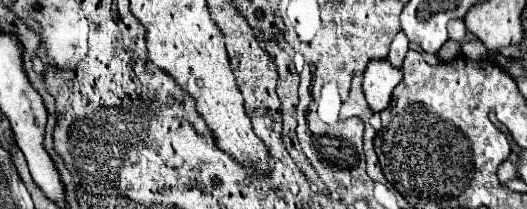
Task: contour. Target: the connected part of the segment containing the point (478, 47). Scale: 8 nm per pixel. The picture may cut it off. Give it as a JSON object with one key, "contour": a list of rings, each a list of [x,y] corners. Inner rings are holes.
{"contour":[[[474,38],[470,42],[462,42],[462,54],[468,56],[468,58],[472,58],[472,60],[480,60],[480,58],[486,58],[488,50],[486,50],[486,46],[482,42],[478,42]]]}

